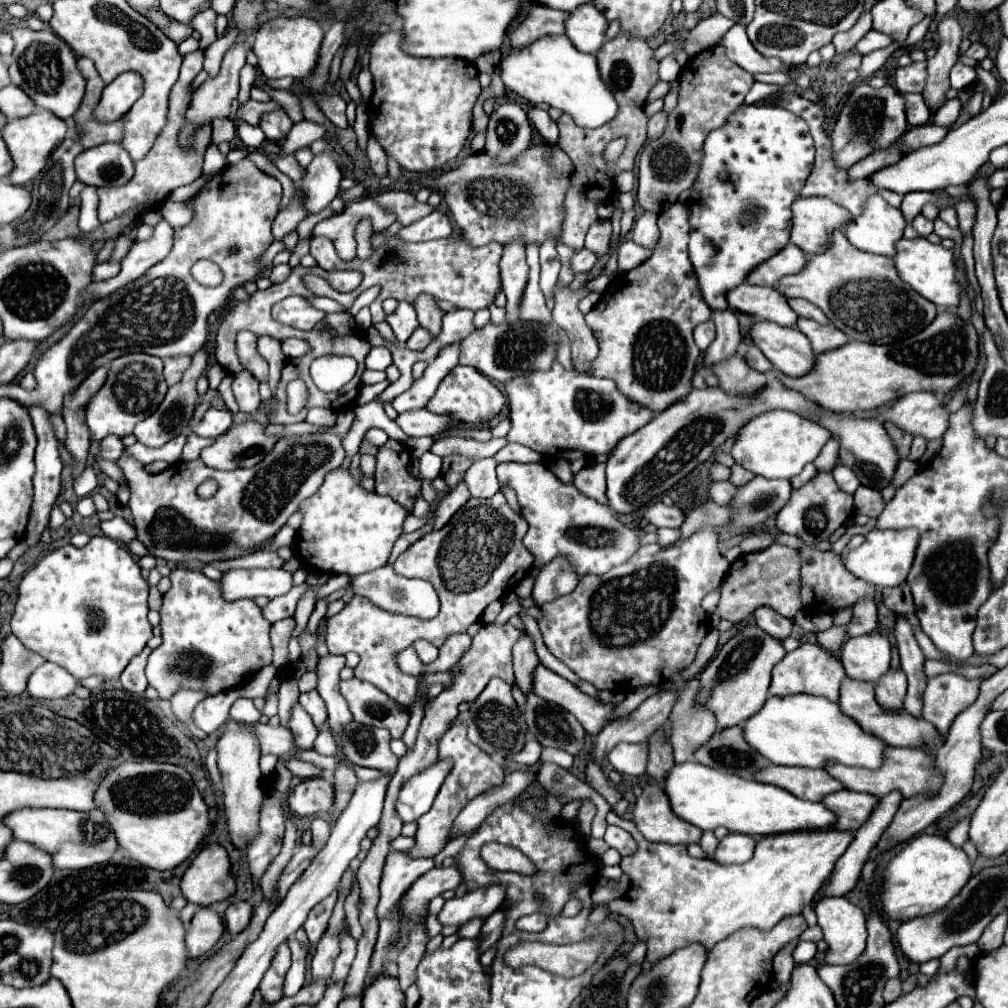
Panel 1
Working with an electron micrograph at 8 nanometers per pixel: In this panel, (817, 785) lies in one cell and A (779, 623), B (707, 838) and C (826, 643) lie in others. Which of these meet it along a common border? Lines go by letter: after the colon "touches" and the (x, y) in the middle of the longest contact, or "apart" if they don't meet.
A: apart
B: apart
C: apart

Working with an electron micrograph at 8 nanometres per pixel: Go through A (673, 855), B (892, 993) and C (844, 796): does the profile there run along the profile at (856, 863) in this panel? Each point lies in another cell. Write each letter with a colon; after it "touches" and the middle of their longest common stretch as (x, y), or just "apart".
A: touches (836, 861)
B: apart
C: touches (870, 817)

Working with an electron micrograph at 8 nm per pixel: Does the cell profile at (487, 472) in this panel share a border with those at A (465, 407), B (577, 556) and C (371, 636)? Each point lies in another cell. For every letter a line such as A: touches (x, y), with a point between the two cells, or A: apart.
A: apart
B: touches (496, 475)
C: touches (485, 498)

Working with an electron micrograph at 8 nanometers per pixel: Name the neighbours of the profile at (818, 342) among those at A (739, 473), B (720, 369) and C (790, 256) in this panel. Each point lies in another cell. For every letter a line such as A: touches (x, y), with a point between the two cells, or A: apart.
A: apart
B: apart
C: apart

